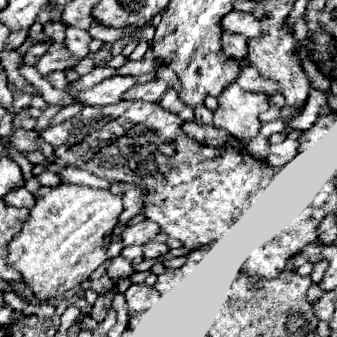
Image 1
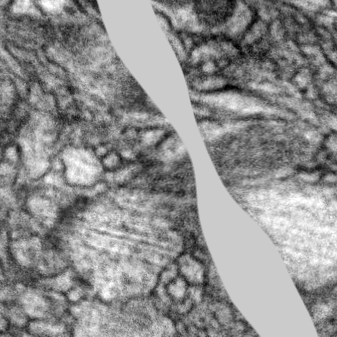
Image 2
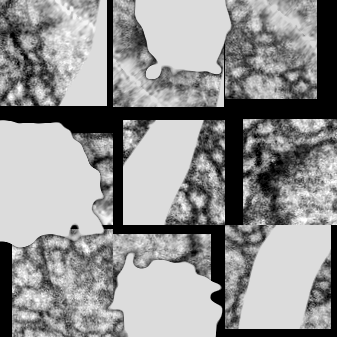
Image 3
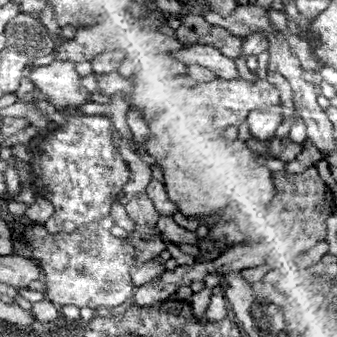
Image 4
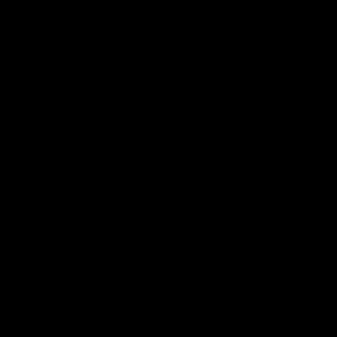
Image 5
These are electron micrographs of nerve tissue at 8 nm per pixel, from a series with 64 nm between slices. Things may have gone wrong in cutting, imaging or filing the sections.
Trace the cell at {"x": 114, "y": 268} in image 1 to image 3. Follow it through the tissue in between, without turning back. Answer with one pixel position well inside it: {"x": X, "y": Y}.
{"x": 325, "y": 272}

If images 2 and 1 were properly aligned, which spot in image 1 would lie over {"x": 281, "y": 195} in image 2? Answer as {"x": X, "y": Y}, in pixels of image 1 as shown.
{"x": 98, "y": 189}

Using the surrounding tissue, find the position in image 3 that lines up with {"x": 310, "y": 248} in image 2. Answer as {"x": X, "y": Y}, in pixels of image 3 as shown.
{"x": 144, "y": 244}

